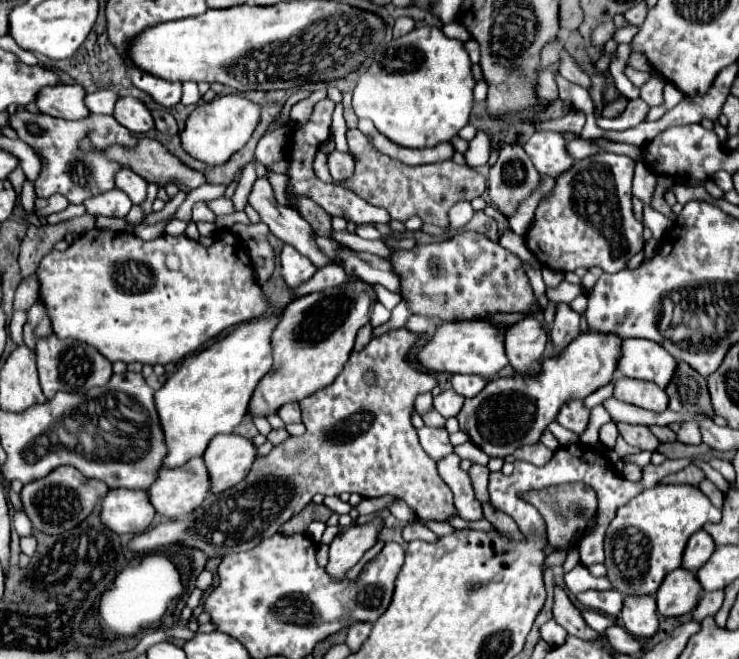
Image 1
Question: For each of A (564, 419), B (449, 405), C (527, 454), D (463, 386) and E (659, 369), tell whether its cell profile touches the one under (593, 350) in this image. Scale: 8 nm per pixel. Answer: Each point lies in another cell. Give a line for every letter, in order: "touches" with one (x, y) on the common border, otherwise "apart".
A: touches (566, 402)
B: touches (461, 408)
C: touches (524, 446)
D: touches (478, 392)
E: touches (619, 357)

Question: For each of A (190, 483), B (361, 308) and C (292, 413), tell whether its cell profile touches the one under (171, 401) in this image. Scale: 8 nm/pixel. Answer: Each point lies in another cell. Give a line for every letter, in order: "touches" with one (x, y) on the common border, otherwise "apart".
A: touches (182, 464)
B: touches (271, 367)
C: apart

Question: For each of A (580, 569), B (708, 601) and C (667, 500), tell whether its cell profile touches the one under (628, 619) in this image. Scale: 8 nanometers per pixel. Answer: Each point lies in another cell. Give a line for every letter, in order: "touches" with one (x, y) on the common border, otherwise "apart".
A: apart
B: apart
C: touches (639, 596)

